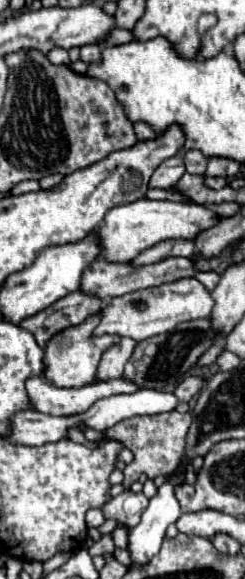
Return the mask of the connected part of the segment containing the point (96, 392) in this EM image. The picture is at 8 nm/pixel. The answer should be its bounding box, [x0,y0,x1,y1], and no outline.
[25,377,141,417]

